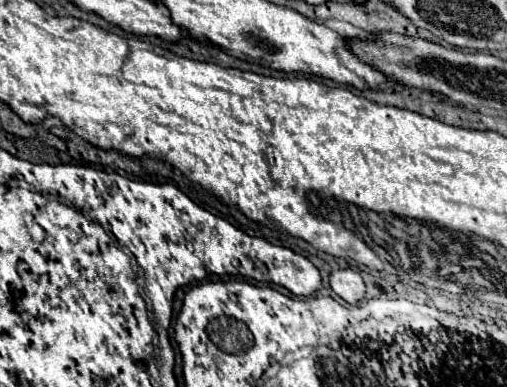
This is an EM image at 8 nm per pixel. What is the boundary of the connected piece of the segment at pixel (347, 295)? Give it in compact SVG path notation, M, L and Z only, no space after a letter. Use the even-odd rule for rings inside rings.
M349 267L333 271L329 277L329 285L341 299L345 299L351 305L359 303L365 295L365 283L363 283L359 271L353 271Z

